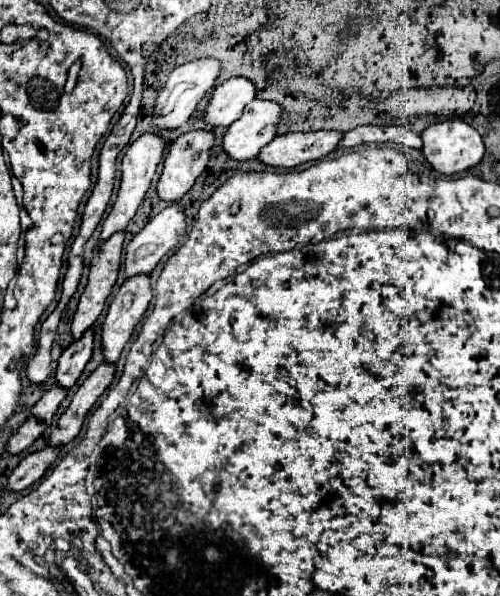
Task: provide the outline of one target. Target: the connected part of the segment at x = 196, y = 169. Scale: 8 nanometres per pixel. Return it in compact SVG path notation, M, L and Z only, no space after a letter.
M206 130L186 132L172 142L156 188L160 200L180 200L192 188L206 168L212 142L214 134Z

